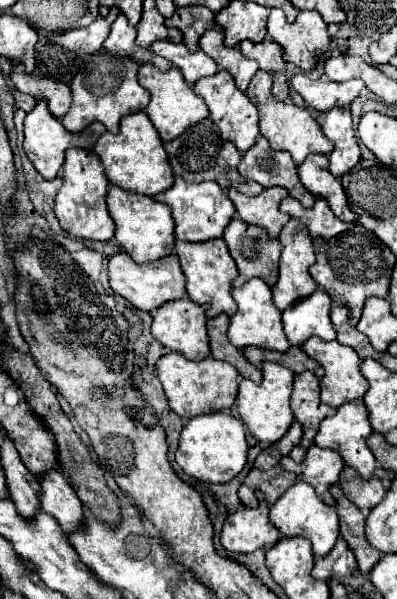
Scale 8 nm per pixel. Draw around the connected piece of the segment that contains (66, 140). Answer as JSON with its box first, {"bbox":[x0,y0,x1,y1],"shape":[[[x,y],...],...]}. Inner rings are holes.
{"bbox":[24,100,106,180],"shape":[[[40,100],[36,104],[36,108],[24,120],[24,152],[30,158],[30,162],[34,164],[34,168],[46,180],[54,180],[58,170],[60,170],[60,166],[62,166],[62,162],[64,162],[64,152],[68,148],[92,148],[102,132],[106,132],[106,128],[102,124],[98,124],[98,122],[90,124],[86,130],[82,130],[78,134],[66,132],[64,126],[50,114],[50,110],[46,106],[46,100]]]}

